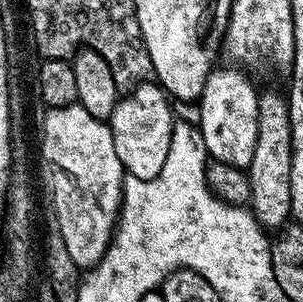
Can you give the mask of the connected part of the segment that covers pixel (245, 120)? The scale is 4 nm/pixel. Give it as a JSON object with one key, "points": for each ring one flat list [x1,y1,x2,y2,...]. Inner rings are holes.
{"points":[[211,69,204,84,202,97,197,103,200,110,198,126,202,132,207,155,213,161,246,168,252,160,252,152,256,152,259,91,254,90,253,84,249,82,251,79,241,69,218,69]]}

